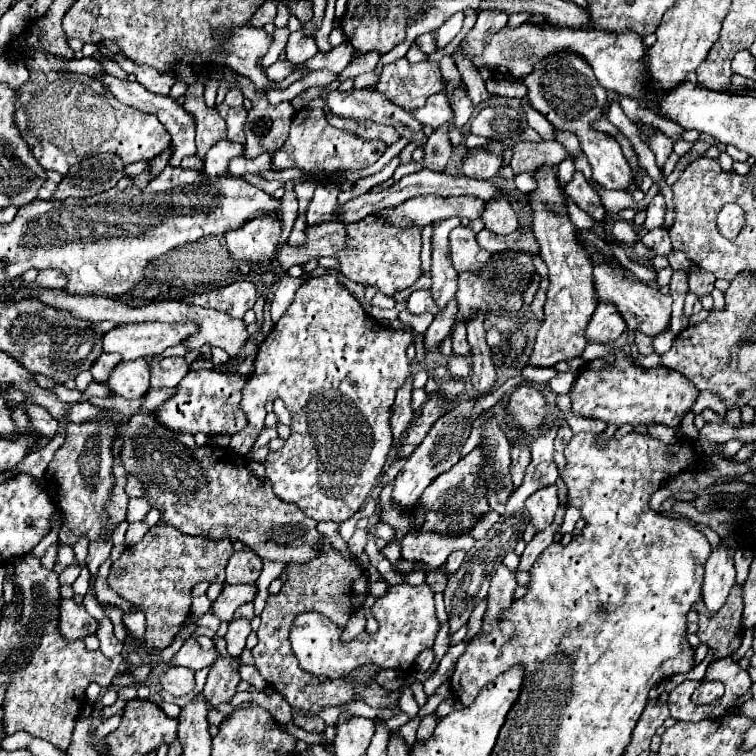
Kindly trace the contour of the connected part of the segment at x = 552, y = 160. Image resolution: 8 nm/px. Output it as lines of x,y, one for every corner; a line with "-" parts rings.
523,141
515,147
511,167
515,175
519,173
531,173
535,167
557,167
563,159
567,159
571,153
559,143
559,141

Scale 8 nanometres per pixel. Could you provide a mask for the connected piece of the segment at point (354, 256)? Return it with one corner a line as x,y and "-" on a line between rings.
367,217
357,223
347,223
347,247
337,251
333,257
339,259
339,269
345,277
365,287
375,287
385,293
393,295
411,287
421,275
421,229
419,227
387,227
383,219

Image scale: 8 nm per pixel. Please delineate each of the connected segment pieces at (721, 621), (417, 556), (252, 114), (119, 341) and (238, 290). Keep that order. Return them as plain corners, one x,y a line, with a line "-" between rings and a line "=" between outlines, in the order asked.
735,585
725,601
725,605
719,609
719,613
709,613
705,603
695,603
693,611
699,615
699,639
713,651
713,659
725,659
731,657
739,647
743,639
743,627
741,627
741,615
743,615
743,587
=
469,534
457,537
447,535
405,535
401,541
401,555
408,561
421,561
433,567
446,562
451,551
463,549
469,551
475,544
475,539
=
237,75
237,85
243,95
253,101
253,111
249,111
245,123
247,145
243,157
253,159
261,153
275,153
279,147
283,147
289,135
289,125
295,115
293,105
287,101
279,105
269,103
265,93
257,91
247,77
=
129,323
129,325
119,325
113,331
105,333
103,337
103,351
105,353
119,353
125,361
137,359
137,357
147,357
147,355
157,355
163,353
167,347
181,345
185,339
195,335
199,327
195,323
=
240,280
227,285
225,289
215,289
209,293
185,297
185,303
195,303
203,307
219,309
231,317
243,317
249,309
253,309
257,299
257,289
252,282

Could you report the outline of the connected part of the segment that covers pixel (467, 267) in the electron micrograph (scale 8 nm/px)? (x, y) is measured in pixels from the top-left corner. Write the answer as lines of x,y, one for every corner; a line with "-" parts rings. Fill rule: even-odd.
455,227
449,235
449,243
453,267
457,273
481,273
491,259
491,253
479,247
475,231
471,231
469,227

